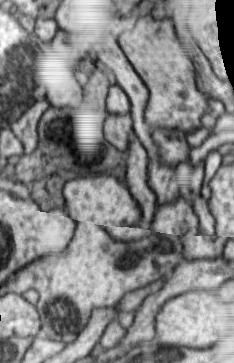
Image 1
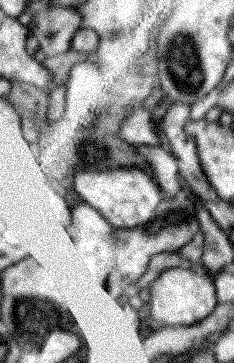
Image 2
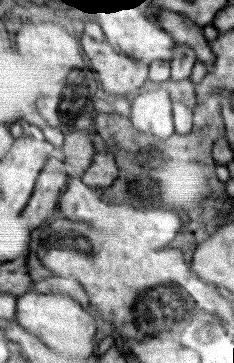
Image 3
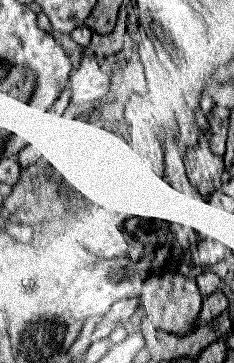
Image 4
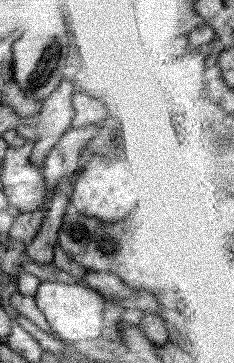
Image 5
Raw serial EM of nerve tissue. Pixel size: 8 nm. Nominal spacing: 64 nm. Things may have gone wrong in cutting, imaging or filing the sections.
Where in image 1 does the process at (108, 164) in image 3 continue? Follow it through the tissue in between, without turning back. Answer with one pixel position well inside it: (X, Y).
(117, 100)

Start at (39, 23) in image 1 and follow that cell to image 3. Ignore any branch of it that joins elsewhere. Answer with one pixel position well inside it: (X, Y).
(158, 72)

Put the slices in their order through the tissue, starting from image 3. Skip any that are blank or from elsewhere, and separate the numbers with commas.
3, 2, 5, 4, 1

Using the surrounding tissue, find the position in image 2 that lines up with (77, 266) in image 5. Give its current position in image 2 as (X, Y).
(177, 250)

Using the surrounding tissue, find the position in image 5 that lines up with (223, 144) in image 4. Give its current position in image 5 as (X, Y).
(0, 172)

